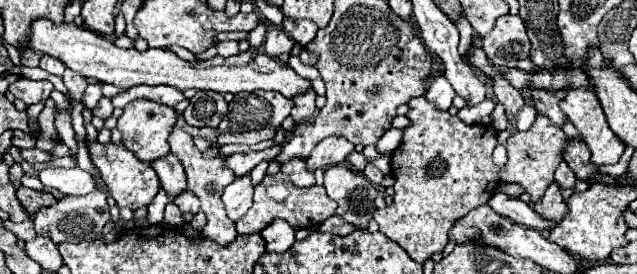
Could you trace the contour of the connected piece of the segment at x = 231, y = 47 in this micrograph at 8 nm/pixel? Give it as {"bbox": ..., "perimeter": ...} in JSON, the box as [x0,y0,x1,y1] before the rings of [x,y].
{"bbox":[217,40,240,58],"perimeter":[[[234,40],[217,43],[217,50],[218,54],[225,58],[236,55],[240,52],[238,42]]]}

